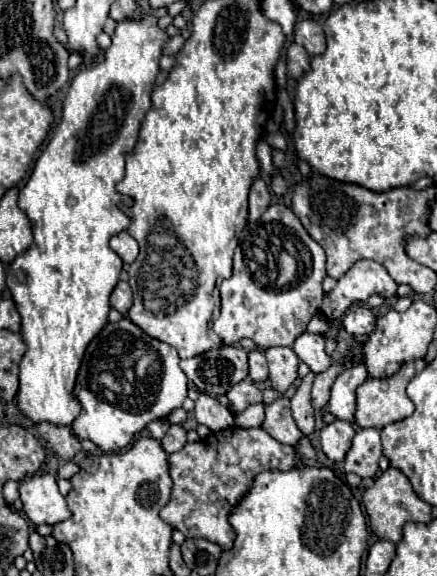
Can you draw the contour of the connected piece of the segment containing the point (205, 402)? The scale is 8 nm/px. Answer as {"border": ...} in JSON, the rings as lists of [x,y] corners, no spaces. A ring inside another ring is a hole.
{"border":[[[201,394],[195,402],[195,418],[199,424],[205,424],[211,432],[219,432],[225,428],[235,426],[235,418],[229,408],[221,406],[209,394]]]}

